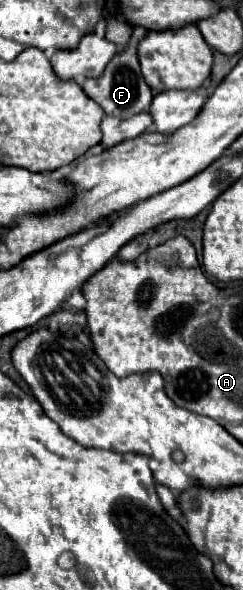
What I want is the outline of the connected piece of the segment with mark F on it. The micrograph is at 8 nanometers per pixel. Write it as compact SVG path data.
M129 44L129 52L119 52L115 54L115 58L107 64L105 72L101 78L97 80L85 80L83 82L83 90L89 98L93 98L107 116L115 116L115 118L133 118L141 112L147 112L153 100L153 92L151 88L145 84L145 78L141 76L141 68L137 62L137 50L131 48Z

